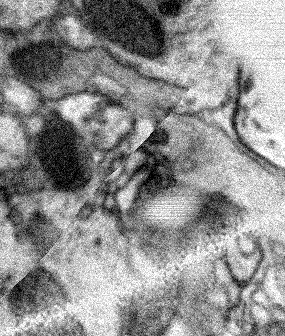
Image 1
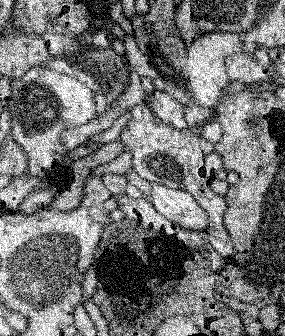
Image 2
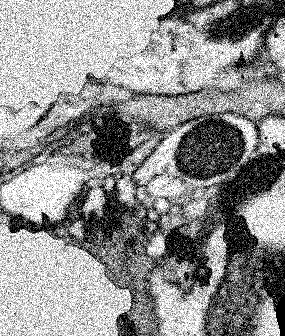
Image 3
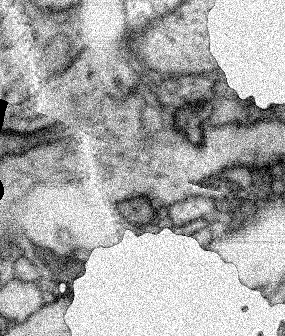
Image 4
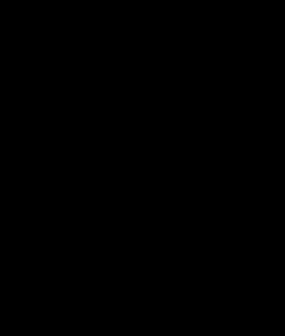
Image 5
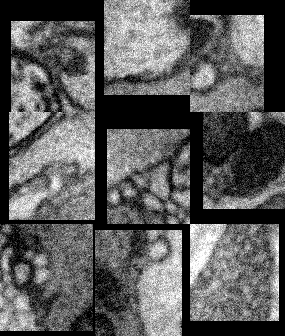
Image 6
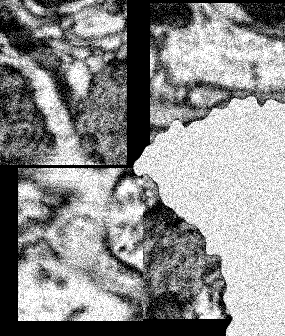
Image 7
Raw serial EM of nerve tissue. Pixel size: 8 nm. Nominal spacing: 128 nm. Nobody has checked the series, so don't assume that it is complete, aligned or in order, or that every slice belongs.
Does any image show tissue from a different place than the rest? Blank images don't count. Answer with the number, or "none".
2

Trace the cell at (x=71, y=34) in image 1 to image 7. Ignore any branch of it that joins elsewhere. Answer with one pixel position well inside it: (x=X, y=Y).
(x=200, y=97)

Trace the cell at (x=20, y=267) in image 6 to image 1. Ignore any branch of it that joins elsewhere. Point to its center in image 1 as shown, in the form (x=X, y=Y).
(x=242, y=269)

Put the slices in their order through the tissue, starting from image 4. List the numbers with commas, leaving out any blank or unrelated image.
4, 7, 3, 6, 1

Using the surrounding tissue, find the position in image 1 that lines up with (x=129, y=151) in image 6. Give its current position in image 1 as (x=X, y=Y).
(x=162, y=144)

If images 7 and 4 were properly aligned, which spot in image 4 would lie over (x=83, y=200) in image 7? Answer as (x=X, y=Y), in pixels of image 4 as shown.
(x=55, y=22)

